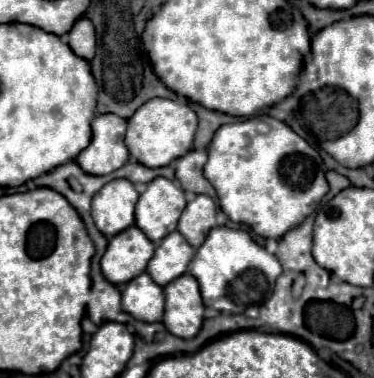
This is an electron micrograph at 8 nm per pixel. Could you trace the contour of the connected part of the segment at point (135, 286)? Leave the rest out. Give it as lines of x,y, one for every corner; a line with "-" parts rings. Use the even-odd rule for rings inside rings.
148,273
134,277
121,293
121,306
134,319
156,323
164,313
164,293
162,287
156,285

